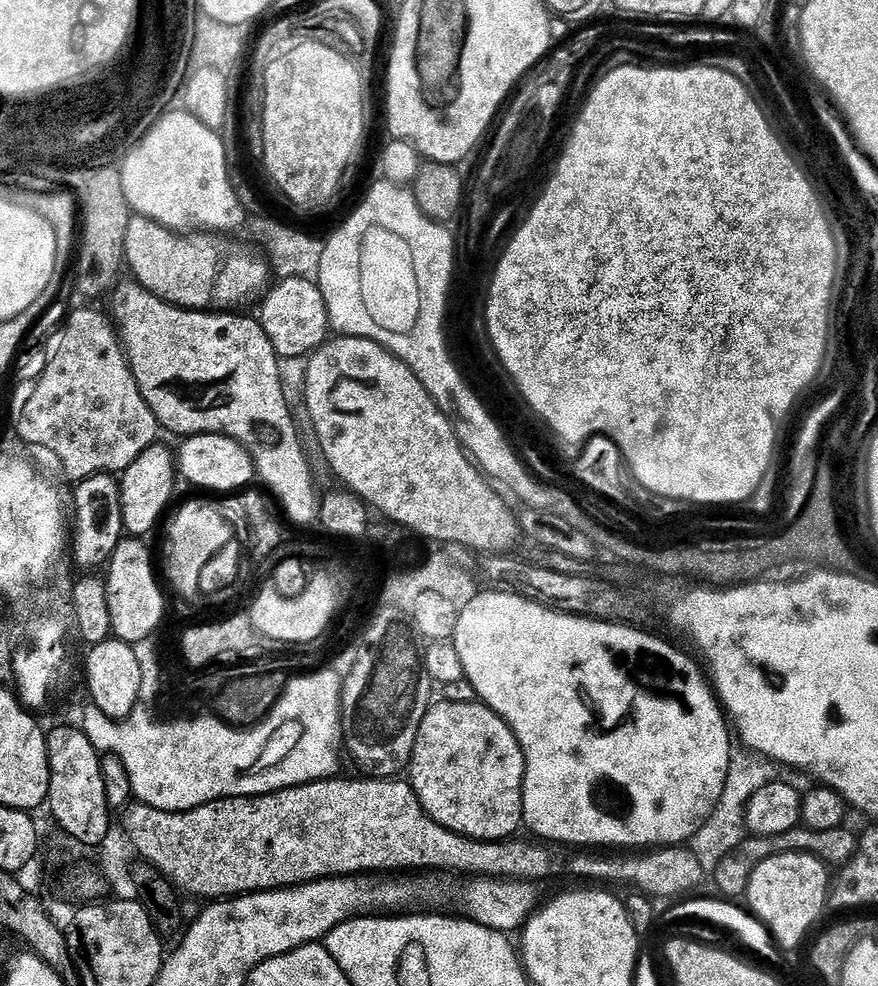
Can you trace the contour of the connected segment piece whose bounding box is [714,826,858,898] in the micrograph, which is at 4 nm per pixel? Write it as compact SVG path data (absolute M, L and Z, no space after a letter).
M799 826L773 836L749 835L719 862L714 875L716 888L721 892L721 894L719 893L721 897L743 897L750 886L750 878L754 878L754 870L758 870L758 866L762 866L762 862L766 862L766 858L774 858L778 854L787 852L805 852L821 860L823 864L828 865L829 869L839 870L852 861L857 843L857 833L852 833L848 826L832 830L818 830L817 832L812 828Z

